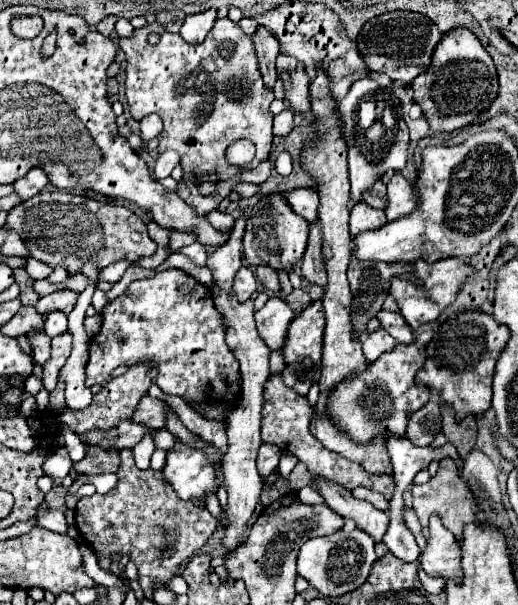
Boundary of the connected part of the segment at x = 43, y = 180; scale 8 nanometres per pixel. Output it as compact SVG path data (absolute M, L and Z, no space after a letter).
M34 167L30 169L22 179L18 179L14 183L14 189L16 193L22 197L22 199L30 199L34 197L36 193L40 193L40 189L48 183L48 173L42 169L42 167Z

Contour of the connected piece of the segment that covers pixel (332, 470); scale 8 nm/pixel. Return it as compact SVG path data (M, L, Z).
M270 375L268 381L264 383L264 405L262 405L262 441L280 447L280 451L284 453L294 453L298 455L298 459L308 467L308 471L312 475L324 477L324 479L332 479L344 487L368 487L372 491L382 493L386 499L390 499L394 495L394 481L392 475L370 475L362 469L362 465L348 461L344 457L340 457L338 453L328 451L324 445L320 445L320 441L316 441L316 437L310 433L308 425L310 425L310 417L312 417L314 409L308 405L306 397L300 397L294 389L288 389L282 383L282 375Z

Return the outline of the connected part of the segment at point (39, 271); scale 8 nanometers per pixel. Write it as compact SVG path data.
M30 257L26 261L26 272L32 275L32 279L46 279L52 271L54 271L54 267L50 267L50 265L46 265L46 263L38 261L38 259Z

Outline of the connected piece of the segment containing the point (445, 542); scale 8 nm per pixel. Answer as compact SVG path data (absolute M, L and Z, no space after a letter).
M438 515L430 517L430 537L426 543L426 549L420 553L420 565L428 575L442 575L446 581L454 579L460 581L460 543L458 539L440 523Z

